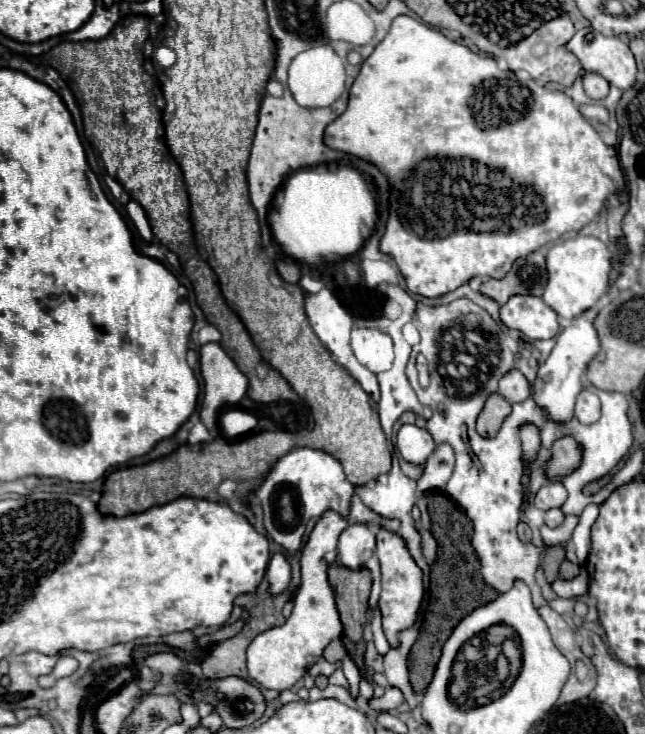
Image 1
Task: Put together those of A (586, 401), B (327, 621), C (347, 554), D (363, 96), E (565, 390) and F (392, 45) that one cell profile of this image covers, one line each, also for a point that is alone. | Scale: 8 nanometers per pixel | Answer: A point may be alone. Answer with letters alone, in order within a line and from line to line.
A
B
C
D F
E

